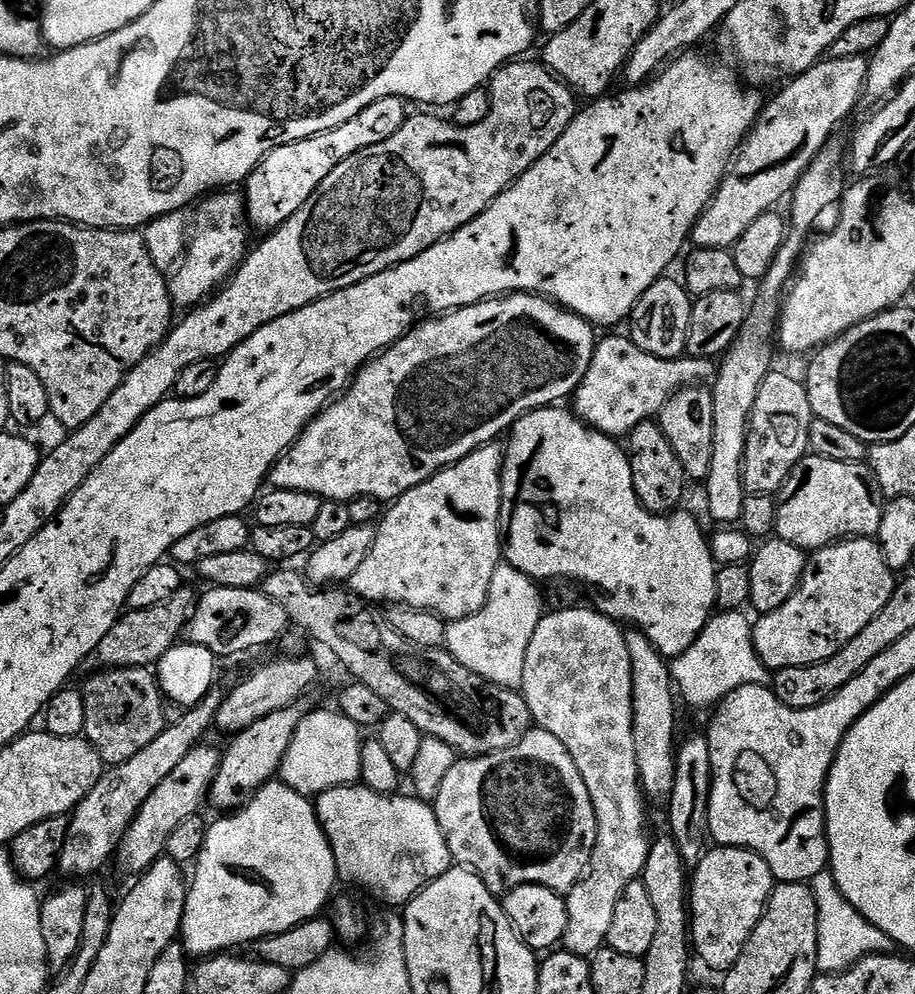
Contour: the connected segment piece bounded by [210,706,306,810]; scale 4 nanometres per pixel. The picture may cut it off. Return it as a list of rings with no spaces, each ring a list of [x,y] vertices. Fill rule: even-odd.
[[[300,706],[283,708],[266,718],[250,725],[245,732],[235,733],[232,745],[223,749],[220,758],[220,769],[212,783],[210,804],[220,810],[236,810],[248,803],[256,795],[259,788],[263,788],[279,773],[282,762],[286,758],[286,750],[290,750],[290,742],[294,738],[294,730],[298,730],[300,719],[306,715]]]

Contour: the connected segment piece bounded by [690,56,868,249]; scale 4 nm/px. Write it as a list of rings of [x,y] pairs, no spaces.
[[[848,56],[845,60],[824,58],[801,76],[789,79],[788,84],[772,101],[763,105],[761,114],[744,139],[729,169],[724,174],[720,189],[708,208],[692,228],[691,243],[696,248],[727,248],[746,234],[747,228],[762,214],[773,211],[779,200],[787,201],[802,174],[814,162],[814,158],[833,139],[832,131],[851,114],[866,88],[868,60],[863,56]]]

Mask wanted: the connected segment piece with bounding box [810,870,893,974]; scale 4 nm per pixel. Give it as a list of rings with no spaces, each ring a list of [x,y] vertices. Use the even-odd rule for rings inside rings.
[[[831,871],[819,872],[810,881],[810,887],[818,906],[818,954],[816,967],[821,973],[835,974],[851,968],[864,956],[884,954],[893,947],[892,940],[878,926],[871,924],[838,890],[838,882],[834,882]]]

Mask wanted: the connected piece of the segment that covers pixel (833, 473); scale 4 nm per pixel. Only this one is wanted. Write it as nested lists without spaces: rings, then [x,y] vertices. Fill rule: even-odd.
[[[809,454],[793,466],[787,482],[778,493],[775,535],[805,550],[825,548],[827,544],[834,544],[838,540],[875,537],[879,533],[883,513],[881,497],[873,481],[866,475],[863,463],[834,462],[830,458]]]

